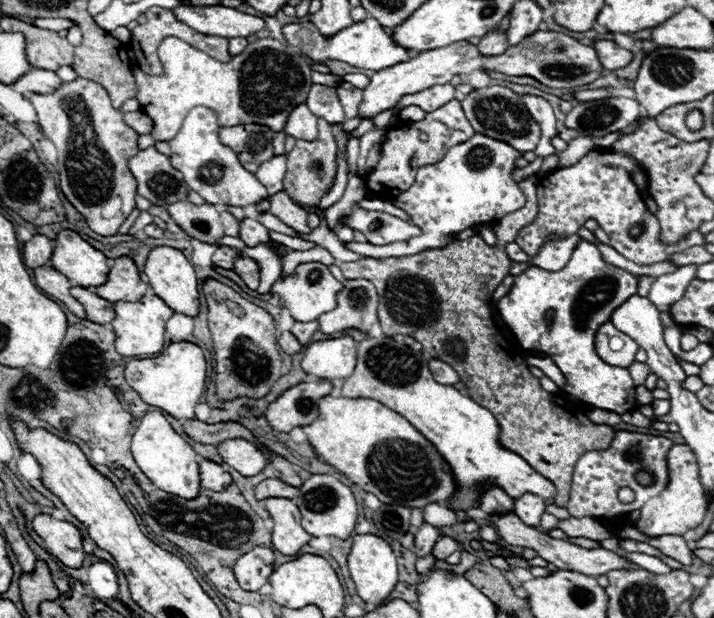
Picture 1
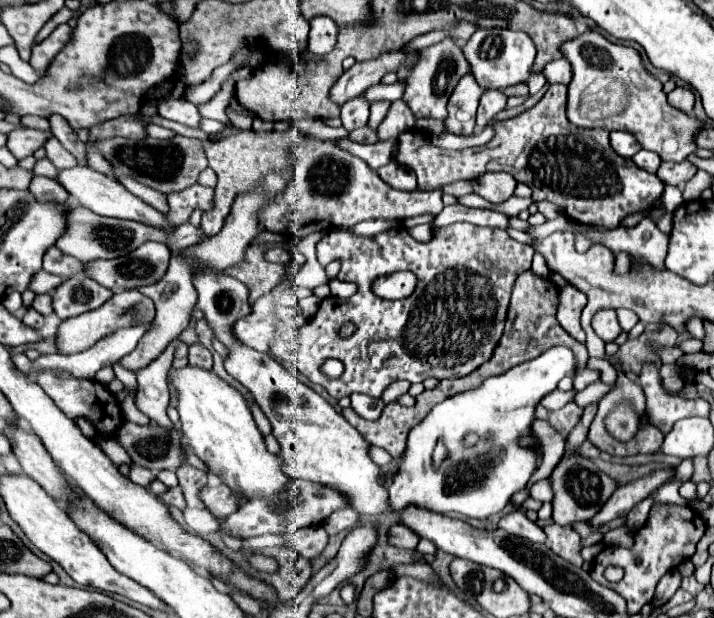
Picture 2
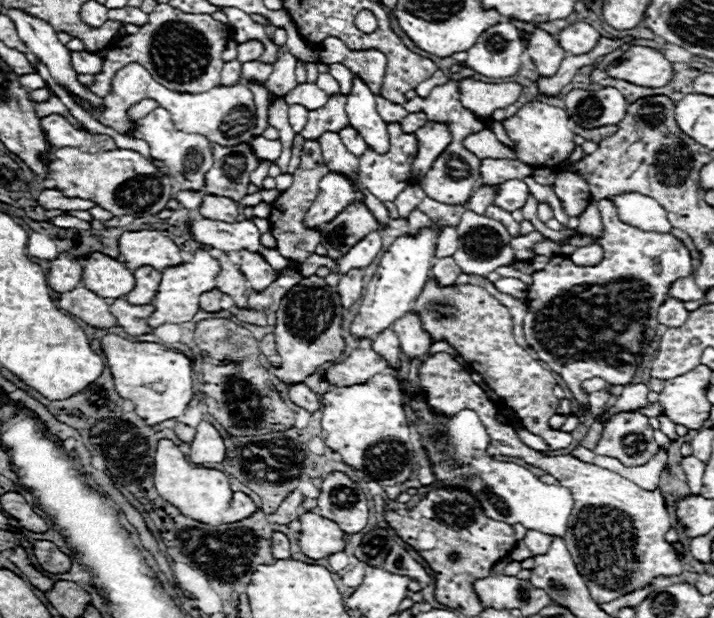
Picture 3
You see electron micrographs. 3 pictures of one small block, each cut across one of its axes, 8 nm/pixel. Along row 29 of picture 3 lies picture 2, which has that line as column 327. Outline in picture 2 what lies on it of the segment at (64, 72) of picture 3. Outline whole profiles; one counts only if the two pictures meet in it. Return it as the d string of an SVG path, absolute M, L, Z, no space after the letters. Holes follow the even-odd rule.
M316 16L310 20L308 34L308 50L314 54L326 54L336 44L336 22L328 20L328 16Z

